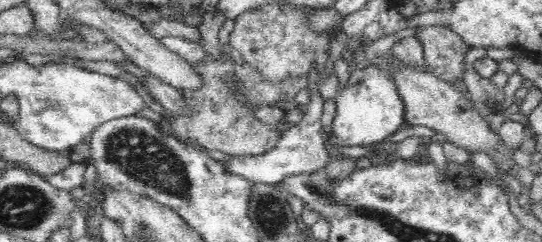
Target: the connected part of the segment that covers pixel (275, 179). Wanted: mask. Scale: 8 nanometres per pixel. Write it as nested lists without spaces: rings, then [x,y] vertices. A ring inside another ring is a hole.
[[[312,70],[307,79],[307,89],[310,93],[310,102],[307,104],[307,111],[303,113],[302,120],[289,130],[283,130],[278,134],[276,146],[272,150],[258,156],[249,157],[232,157],[229,161],[225,161],[229,168],[234,172],[240,172],[242,176],[249,177],[256,183],[264,185],[272,185],[274,183],[283,182],[286,177],[301,174],[322,173],[326,170],[326,166],[332,162],[332,156],[328,151],[328,147],[324,146],[326,136],[322,132],[321,117],[324,110],[324,99],[318,91],[317,84],[319,78],[316,72]]]

